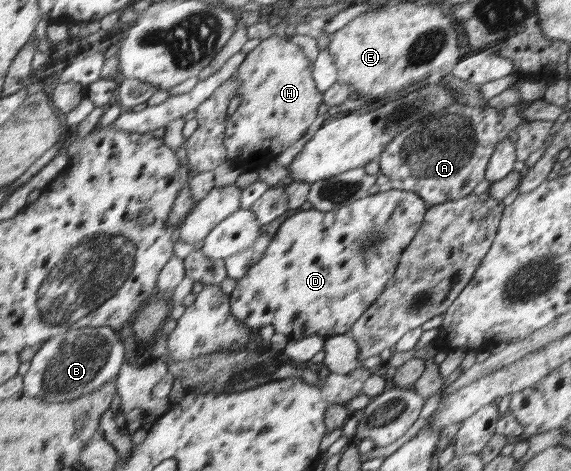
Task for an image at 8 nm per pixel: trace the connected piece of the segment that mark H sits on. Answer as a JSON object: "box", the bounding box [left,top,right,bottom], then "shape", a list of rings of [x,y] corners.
{"box":[225,36,323,160],"shape":[[[271,36],[264,39],[243,59],[232,78],[238,78],[242,86],[237,90],[241,103],[227,121],[225,148],[229,159],[247,160],[261,156],[275,148],[275,156],[288,149],[307,132],[317,118],[317,108],[323,104],[323,94],[317,91],[311,78],[313,64],[303,50],[287,38]]]}

